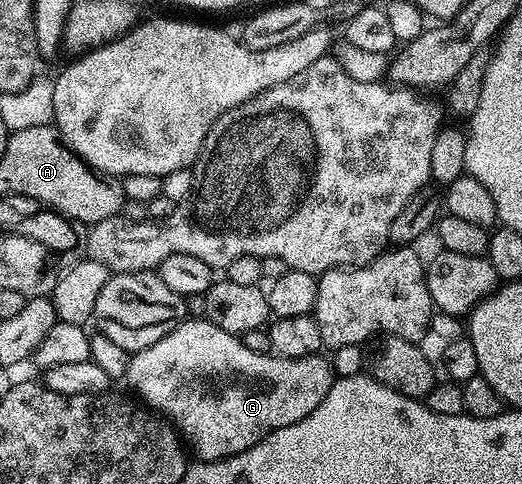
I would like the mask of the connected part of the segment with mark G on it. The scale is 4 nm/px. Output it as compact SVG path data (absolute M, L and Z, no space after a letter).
M188 317L184 319L183 323L177 329L173 329L173 333L161 337L161 341L157 341L153 345L149 345L145 349L141 349L131 355L131 364L127 370L126 382L128 384L131 383L132 389L140 395L138 398L152 412L158 413L162 418L170 422L171 426L185 440L190 454L196 460L212 463L218 459L227 459L230 455L236 455L253 445L257 445L257 441L261 441L270 431L276 431L285 425L293 425L293 421L301 421L305 417L309 417L309 413L313 413L313 409L317 409L317 405L321 405L321 401L325 401L325 393L329 393L333 382L331 367L323 358L322 354L318 354L301 357L300 359L281 359L274 353L269 355L253 353L253 349L245 349L240 336L225 333L225 329L217 329L217 325L213 325L205 317Z

